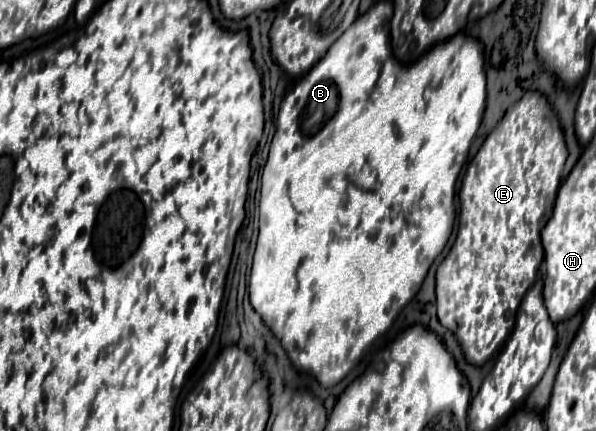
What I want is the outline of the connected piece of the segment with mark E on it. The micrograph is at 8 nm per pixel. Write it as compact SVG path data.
M528 90L506 110L466 168L462 188L458 192L458 234L446 260L436 270L436 306L440 324L456 334L466 360L474 366L482 366L506 342L514 328L514 314L522 294L534 284L536 270L544 258L540 230L552 214L566 156L568 150L564 134L554 112L550 112L546 96L542 92Z

